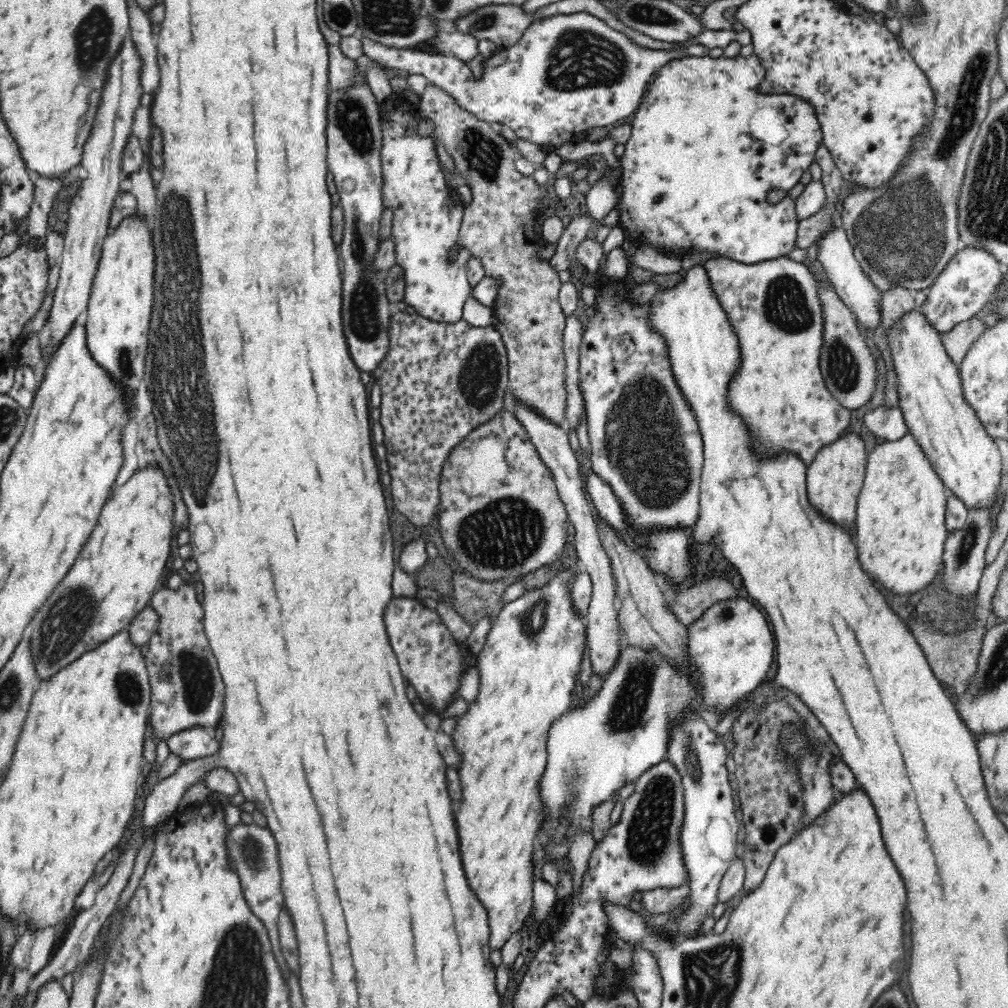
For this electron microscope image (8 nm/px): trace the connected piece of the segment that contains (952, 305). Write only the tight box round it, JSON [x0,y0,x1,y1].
[918,247,1002,334]

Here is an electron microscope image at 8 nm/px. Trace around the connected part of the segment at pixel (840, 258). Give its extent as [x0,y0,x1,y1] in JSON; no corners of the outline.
[816,224,881,331]

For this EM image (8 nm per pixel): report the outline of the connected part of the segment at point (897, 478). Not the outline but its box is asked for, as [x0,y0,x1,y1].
[856,434,948,594]

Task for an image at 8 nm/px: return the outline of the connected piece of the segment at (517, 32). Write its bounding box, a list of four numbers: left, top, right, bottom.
[455,5,536,48]

